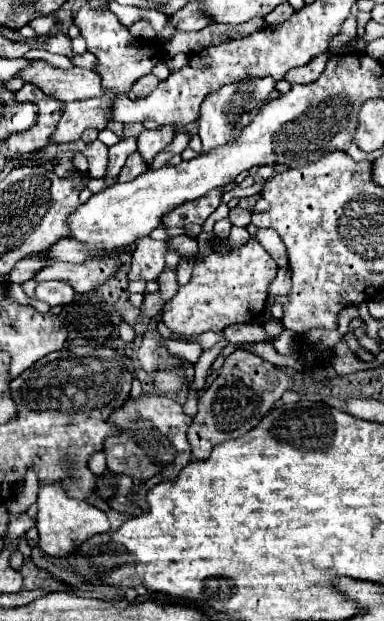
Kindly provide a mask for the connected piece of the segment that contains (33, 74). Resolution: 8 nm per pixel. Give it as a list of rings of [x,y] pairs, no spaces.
[[[32,61],[28,67],[18,71],[16,77],[24,79],[24,83],[36,85],[46,95],[62,103],[98,97],[104,93],[100,85],[100,75],[80,67],[58,69],[46,61]]]

